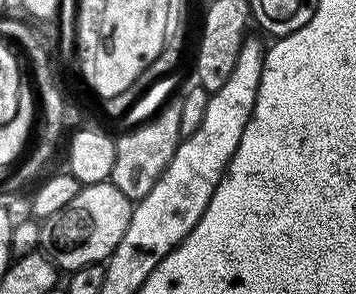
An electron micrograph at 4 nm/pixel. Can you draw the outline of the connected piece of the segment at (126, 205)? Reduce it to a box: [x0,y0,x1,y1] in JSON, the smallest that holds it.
[40,181,133,272]

